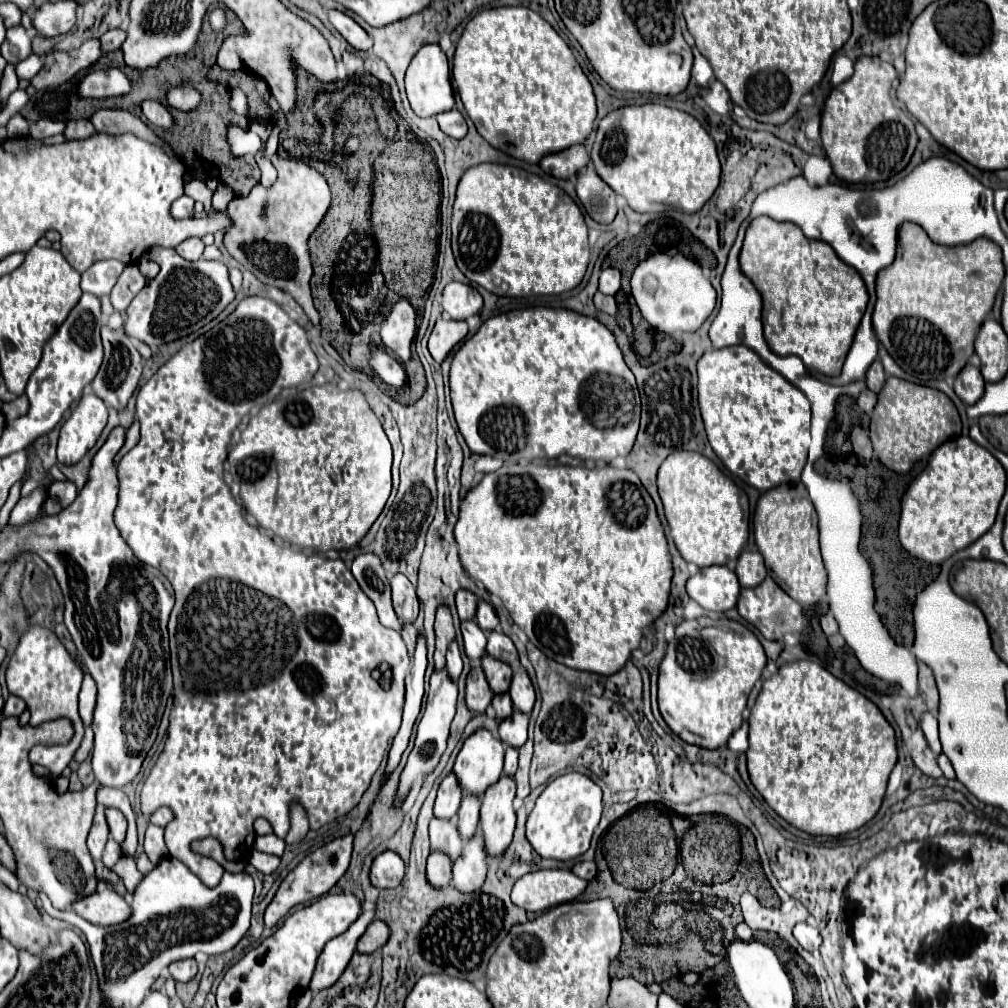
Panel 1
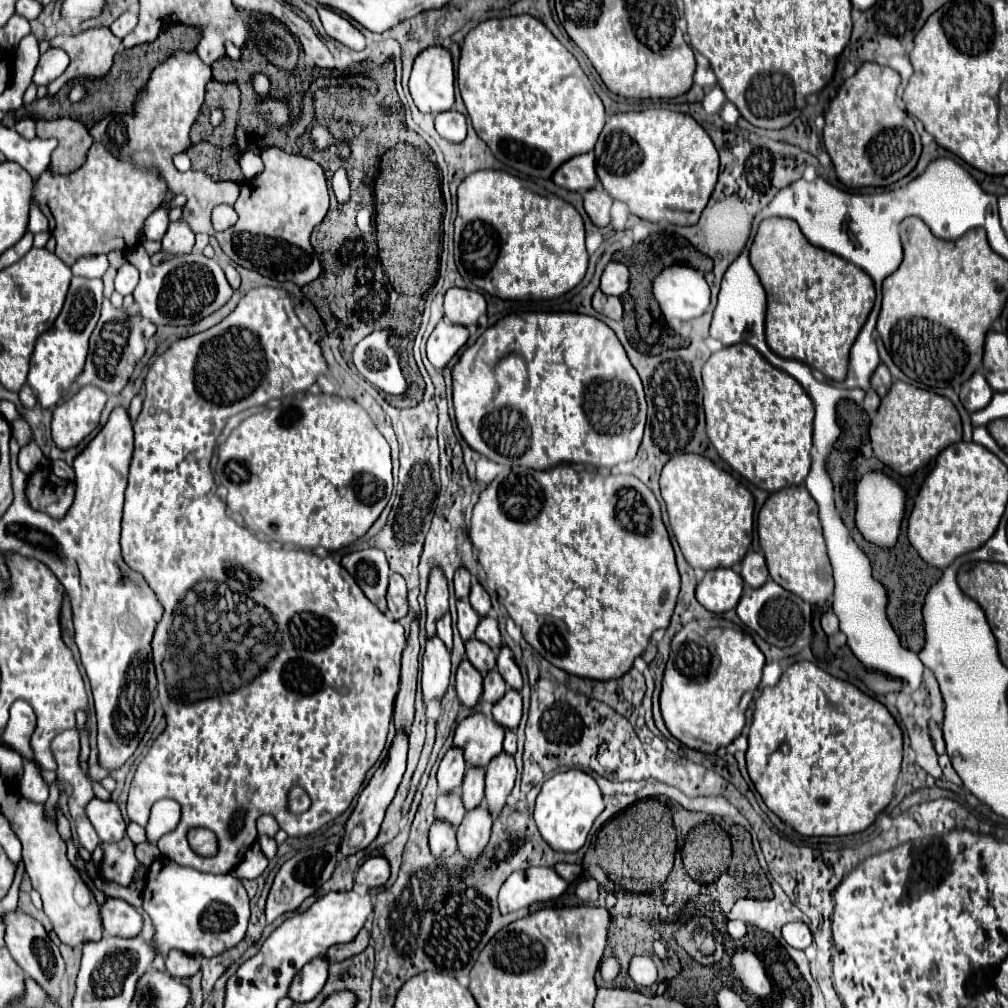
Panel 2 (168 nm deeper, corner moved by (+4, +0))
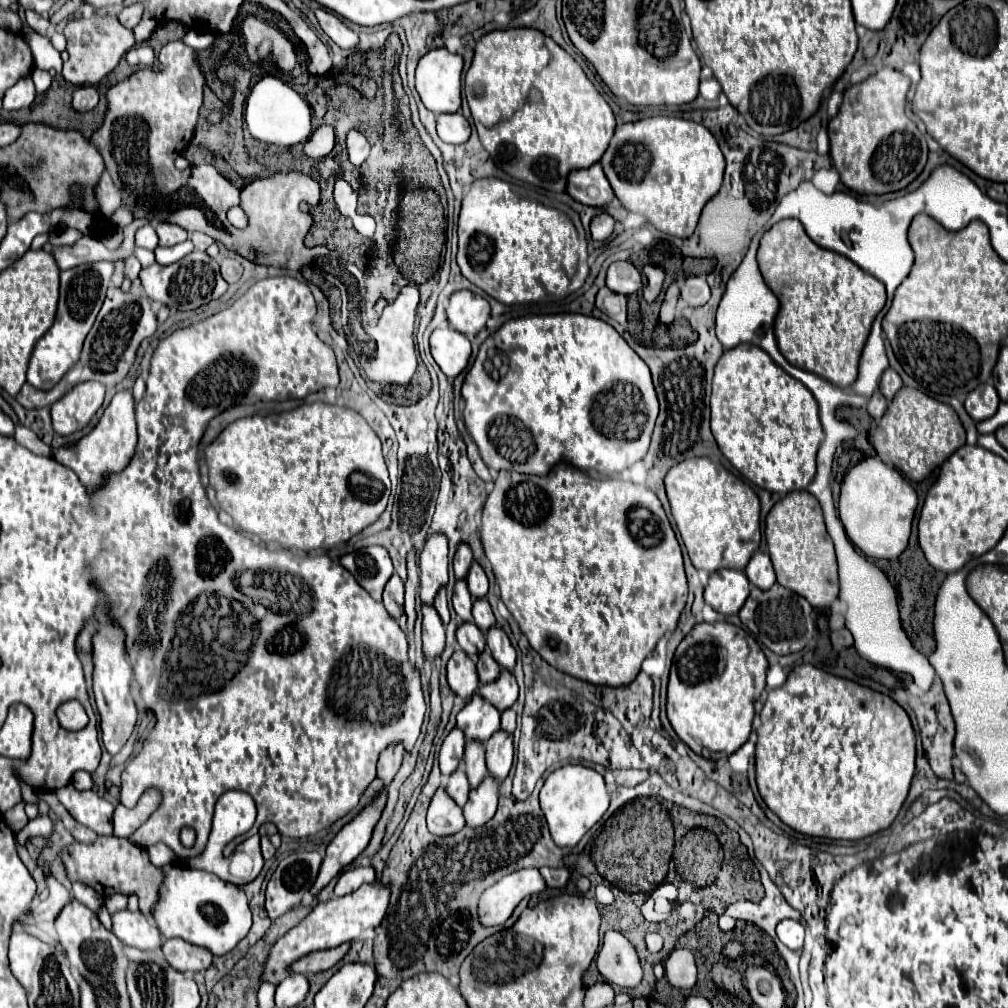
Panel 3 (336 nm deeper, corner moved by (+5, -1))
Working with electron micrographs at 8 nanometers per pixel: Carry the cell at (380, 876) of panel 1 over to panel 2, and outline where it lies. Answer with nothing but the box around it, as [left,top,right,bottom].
[355,857,389,889]

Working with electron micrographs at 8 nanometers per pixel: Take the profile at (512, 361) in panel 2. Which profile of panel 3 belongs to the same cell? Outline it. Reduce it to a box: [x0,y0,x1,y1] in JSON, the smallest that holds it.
[462,314,658,476]

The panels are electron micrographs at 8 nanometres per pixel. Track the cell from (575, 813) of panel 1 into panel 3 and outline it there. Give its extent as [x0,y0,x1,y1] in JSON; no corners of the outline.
[540,766,610,846]

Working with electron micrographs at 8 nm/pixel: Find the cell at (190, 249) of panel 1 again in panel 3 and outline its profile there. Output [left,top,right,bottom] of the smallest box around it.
[156,222,188,246]

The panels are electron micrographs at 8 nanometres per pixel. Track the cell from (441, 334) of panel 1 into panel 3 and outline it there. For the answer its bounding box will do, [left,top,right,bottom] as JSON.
[430,328,470,380]

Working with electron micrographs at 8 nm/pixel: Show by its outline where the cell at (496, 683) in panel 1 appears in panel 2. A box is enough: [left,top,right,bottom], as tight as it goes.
[465,637,495,673]

